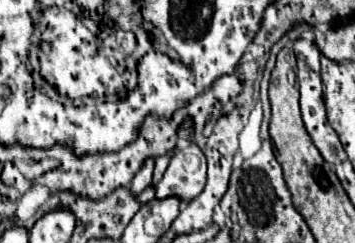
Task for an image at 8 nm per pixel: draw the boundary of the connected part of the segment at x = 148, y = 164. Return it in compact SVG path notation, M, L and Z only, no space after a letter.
M147 158L143 162L143 166L139 168L139 172L135 174L135 178L131 180L131 186L133 186L133 194L139 194L145 186L151 184L151 176L153 176L153 168L155 168L155 158Z

